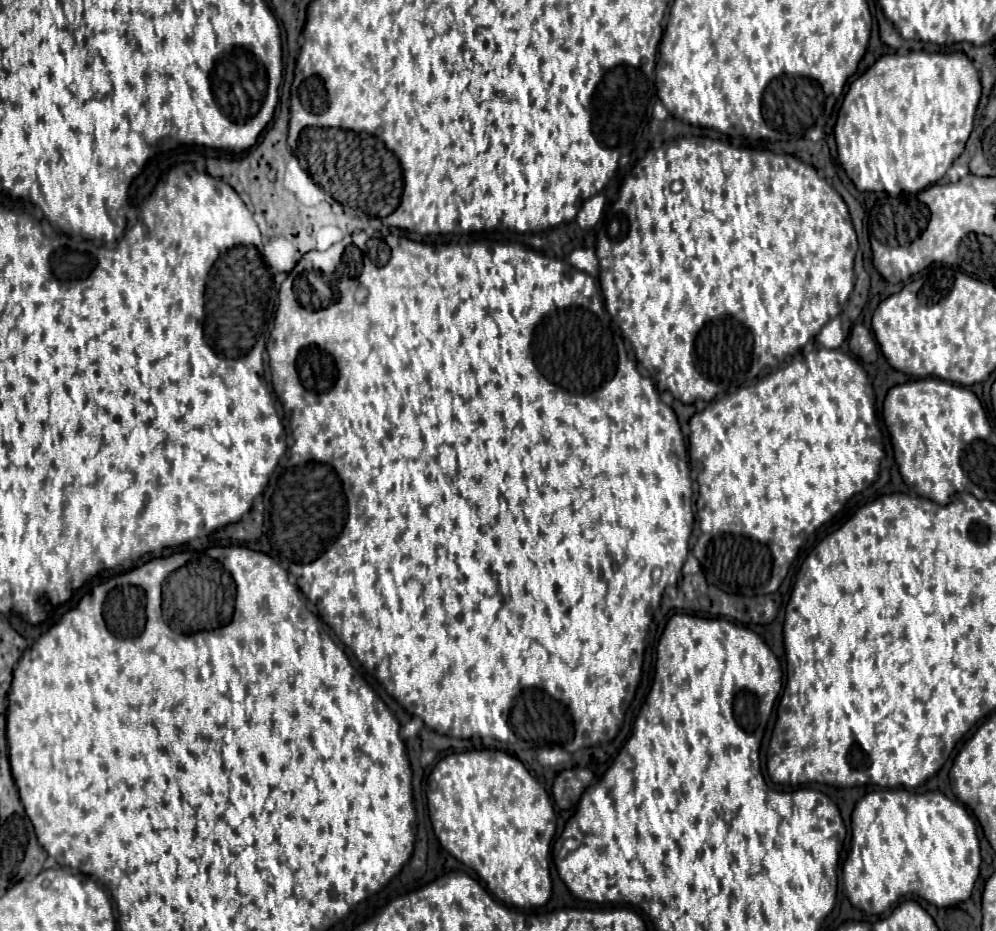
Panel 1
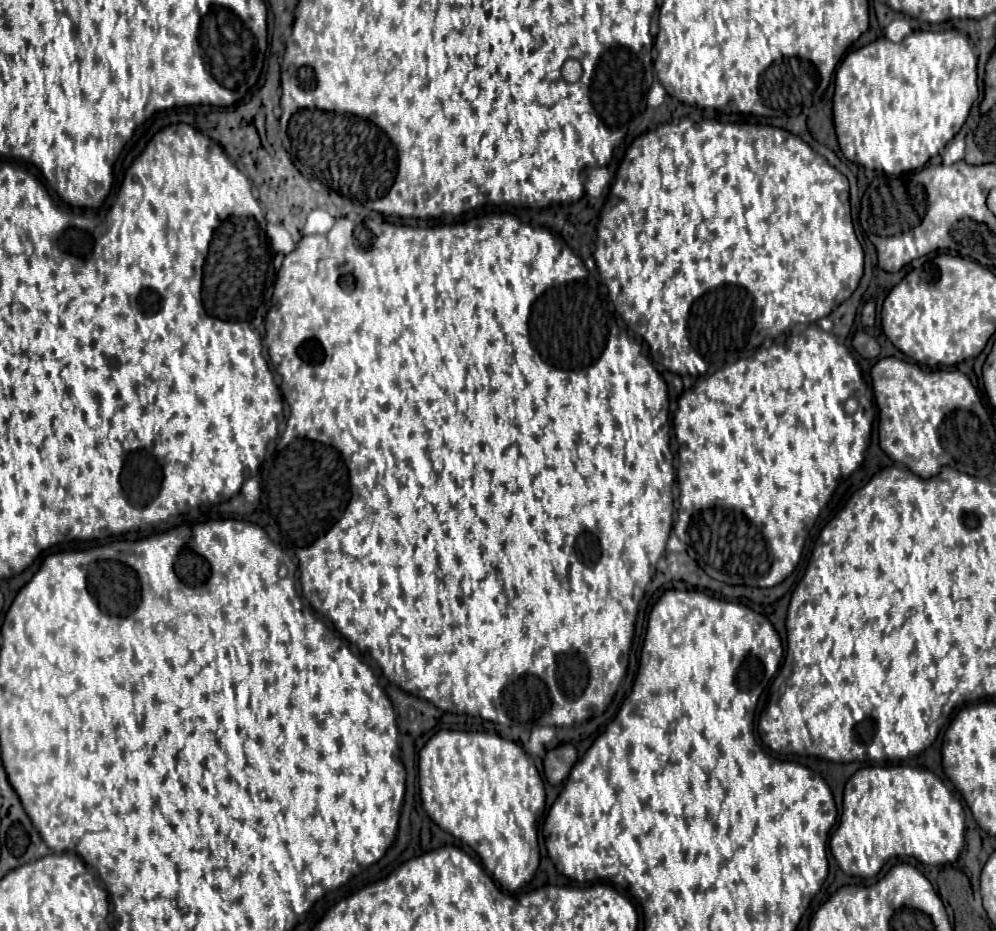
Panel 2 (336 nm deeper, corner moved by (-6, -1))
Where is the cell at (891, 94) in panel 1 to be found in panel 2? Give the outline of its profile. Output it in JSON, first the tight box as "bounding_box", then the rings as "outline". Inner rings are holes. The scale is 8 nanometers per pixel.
{"bounding_box":[834,30,978,176],"outline":[[[960,30],[912,32],[902,42],[878,38],[842,60],[834,80],[834,126],[842,154],[870,170],[882,170],[888,176],[914,172],[946,146],[946,142],[962,128],[974,100],[978,96],[976,54]]]}

